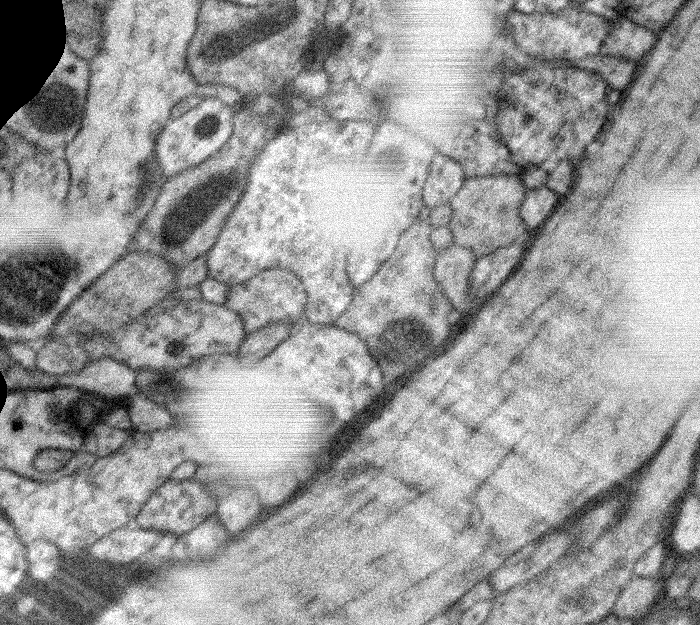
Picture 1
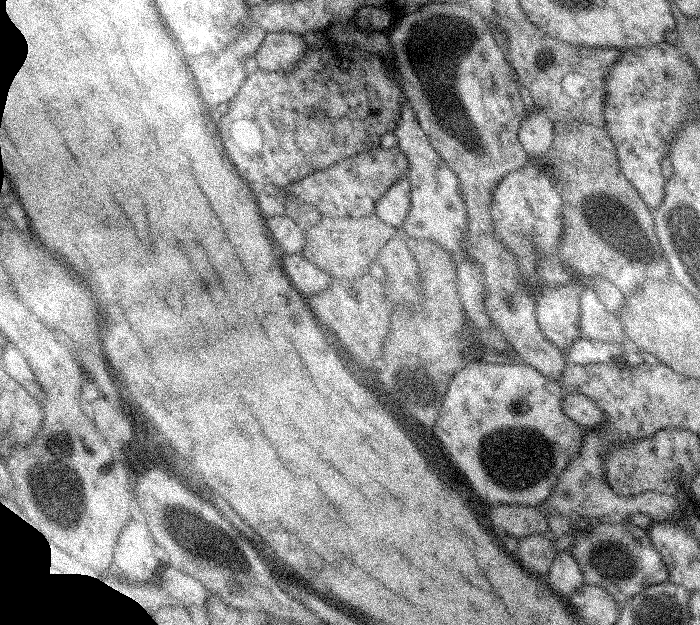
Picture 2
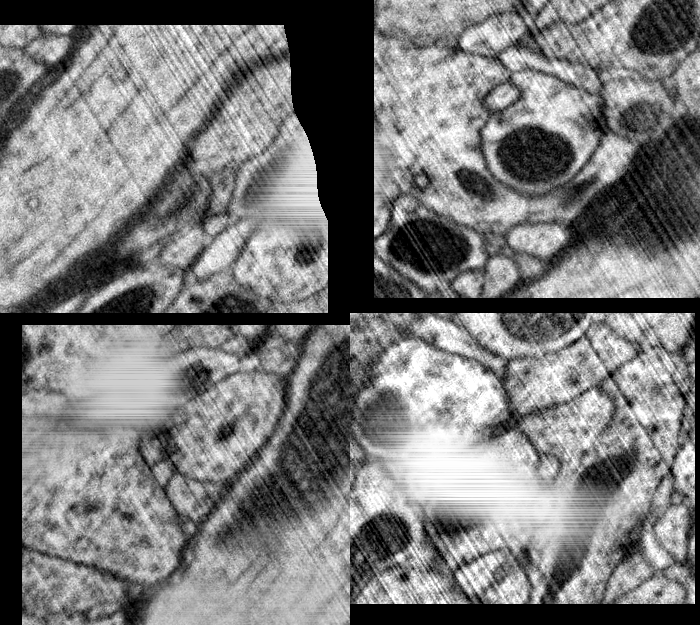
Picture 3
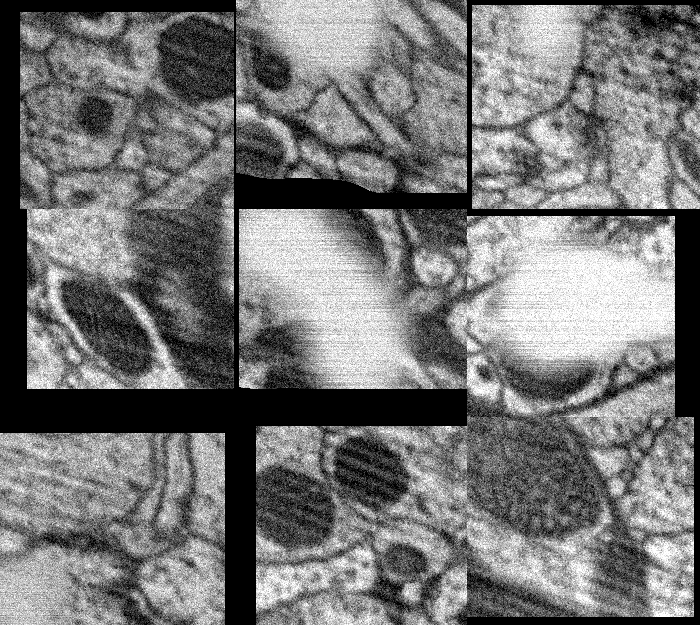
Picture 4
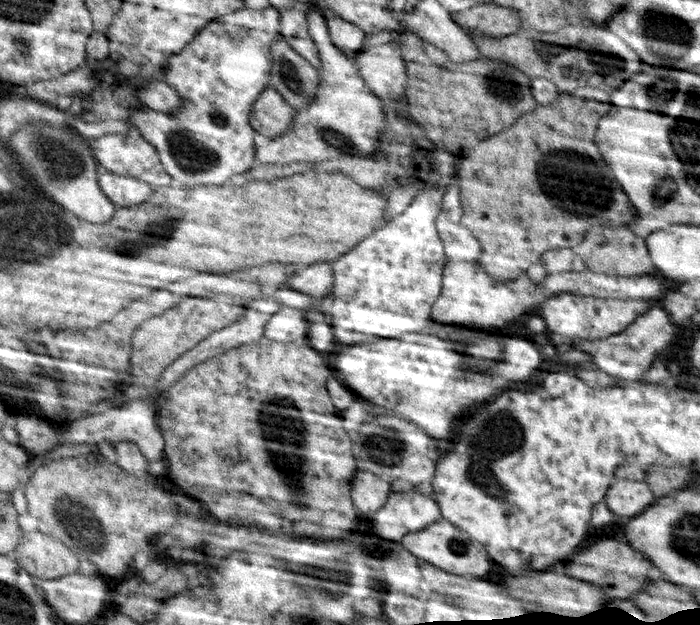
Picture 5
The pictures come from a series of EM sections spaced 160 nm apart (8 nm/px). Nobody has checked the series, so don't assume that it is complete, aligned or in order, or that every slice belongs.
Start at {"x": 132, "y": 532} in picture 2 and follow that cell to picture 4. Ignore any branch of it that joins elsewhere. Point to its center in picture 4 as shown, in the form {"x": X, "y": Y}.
{"x": 332, "y": 119}

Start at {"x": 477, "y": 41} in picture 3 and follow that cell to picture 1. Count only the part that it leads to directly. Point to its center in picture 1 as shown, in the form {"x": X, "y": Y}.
{"x": 294, "y": 216}

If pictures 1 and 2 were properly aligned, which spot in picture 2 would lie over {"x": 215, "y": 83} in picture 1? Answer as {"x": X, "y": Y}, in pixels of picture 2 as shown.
{"x": 629, "y": 130}

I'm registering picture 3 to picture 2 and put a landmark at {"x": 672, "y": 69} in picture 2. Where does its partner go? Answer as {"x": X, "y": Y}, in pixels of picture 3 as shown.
{"x": 419, "y": 368}

